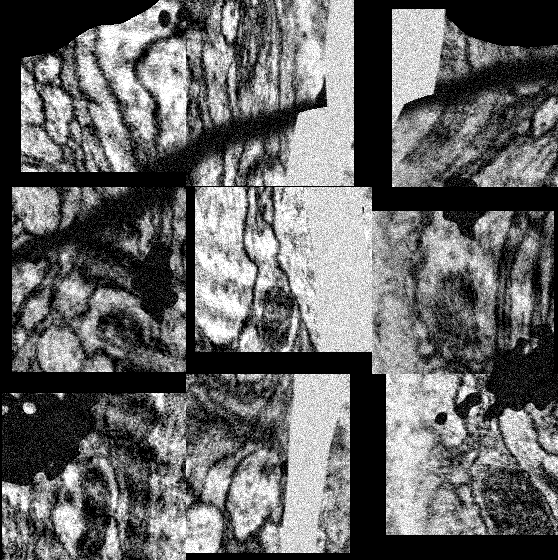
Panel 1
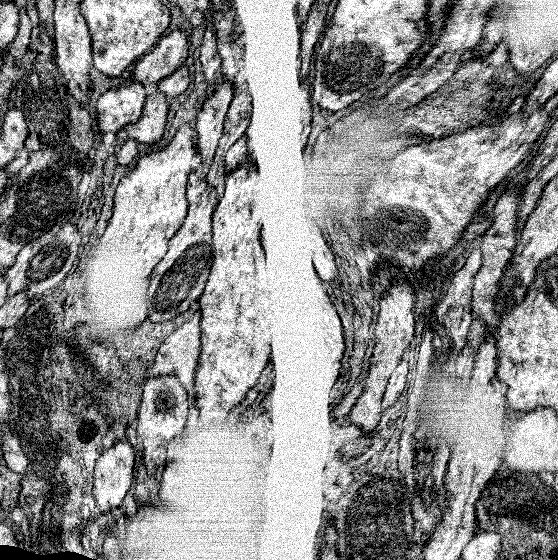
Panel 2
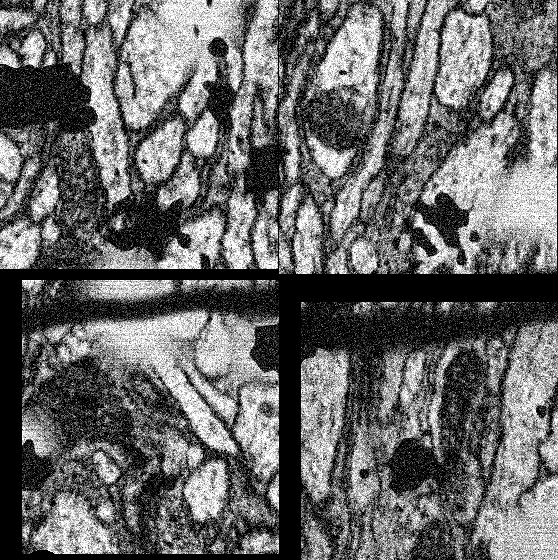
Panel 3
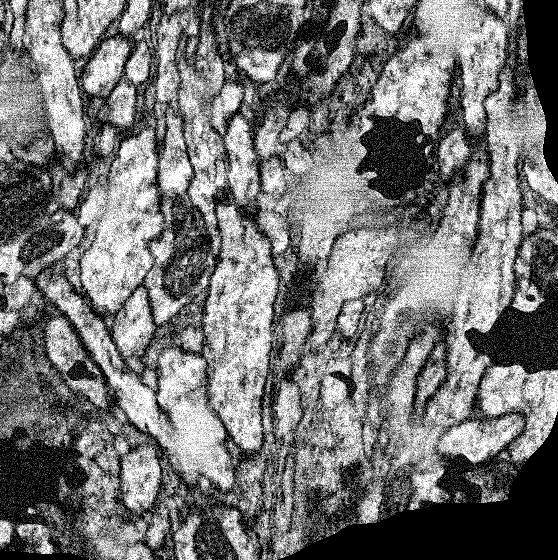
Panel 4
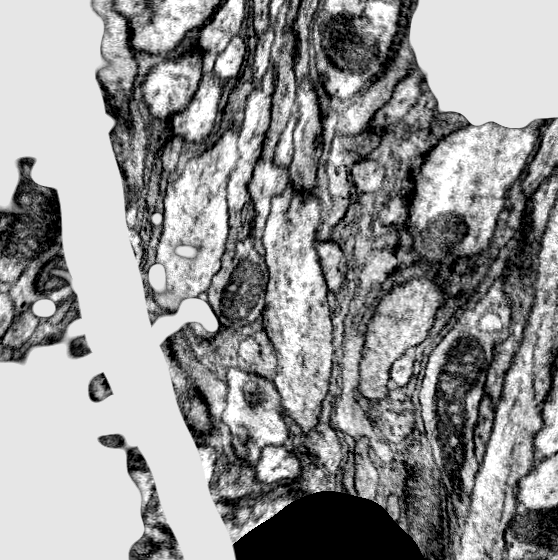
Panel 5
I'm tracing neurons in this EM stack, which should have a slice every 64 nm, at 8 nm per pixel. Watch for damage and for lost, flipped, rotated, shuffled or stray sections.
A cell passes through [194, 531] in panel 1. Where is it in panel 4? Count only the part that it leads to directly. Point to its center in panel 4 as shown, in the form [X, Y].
[140, 473]

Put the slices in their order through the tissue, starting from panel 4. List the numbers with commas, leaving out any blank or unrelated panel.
4, 3, 5, 2, 1

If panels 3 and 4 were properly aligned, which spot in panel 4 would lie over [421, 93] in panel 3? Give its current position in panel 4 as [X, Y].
[356, 8]

